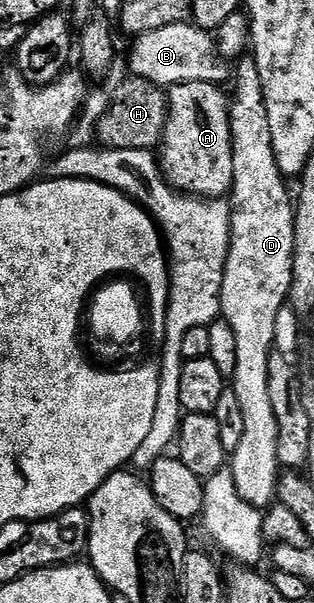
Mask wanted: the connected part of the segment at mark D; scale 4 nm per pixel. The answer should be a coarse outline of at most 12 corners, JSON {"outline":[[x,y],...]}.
{"outline":[[255,58],[230,91],[232,240],[220,314],[238,341],[238,493],[282,474],[270,359],[296,208]]}

